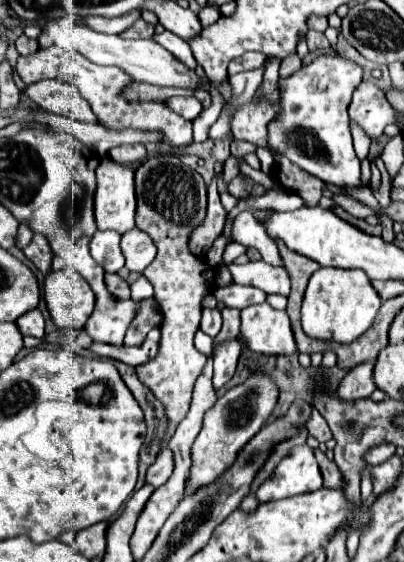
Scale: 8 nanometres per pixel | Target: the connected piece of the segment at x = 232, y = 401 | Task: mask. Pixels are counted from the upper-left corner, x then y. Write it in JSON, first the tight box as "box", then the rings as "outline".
{"box":[184,375,278,497],"outline":[[[250,375],[242,385],[230,389],[224,393],[224,397],[220,397],[216,401],[216,405],[204,415],[204,423],[202,423],[202,429],[192,445],[192,469],[190,469],[190,475],[188,475],[188,485],[186,485],[186,491],[184,491],[184,497],[186,495],[192,495],[196,489],[202,489],[204,485],[208,483],[214,483],[216,479],[220,479],[228,469],[230,465],[236,461],[240,449],[262,429],[262,425],[266,423],[268,415],[272,413],[274,405],[276,405],[276,399],[278,399],[278,387],[264,375]]]}

